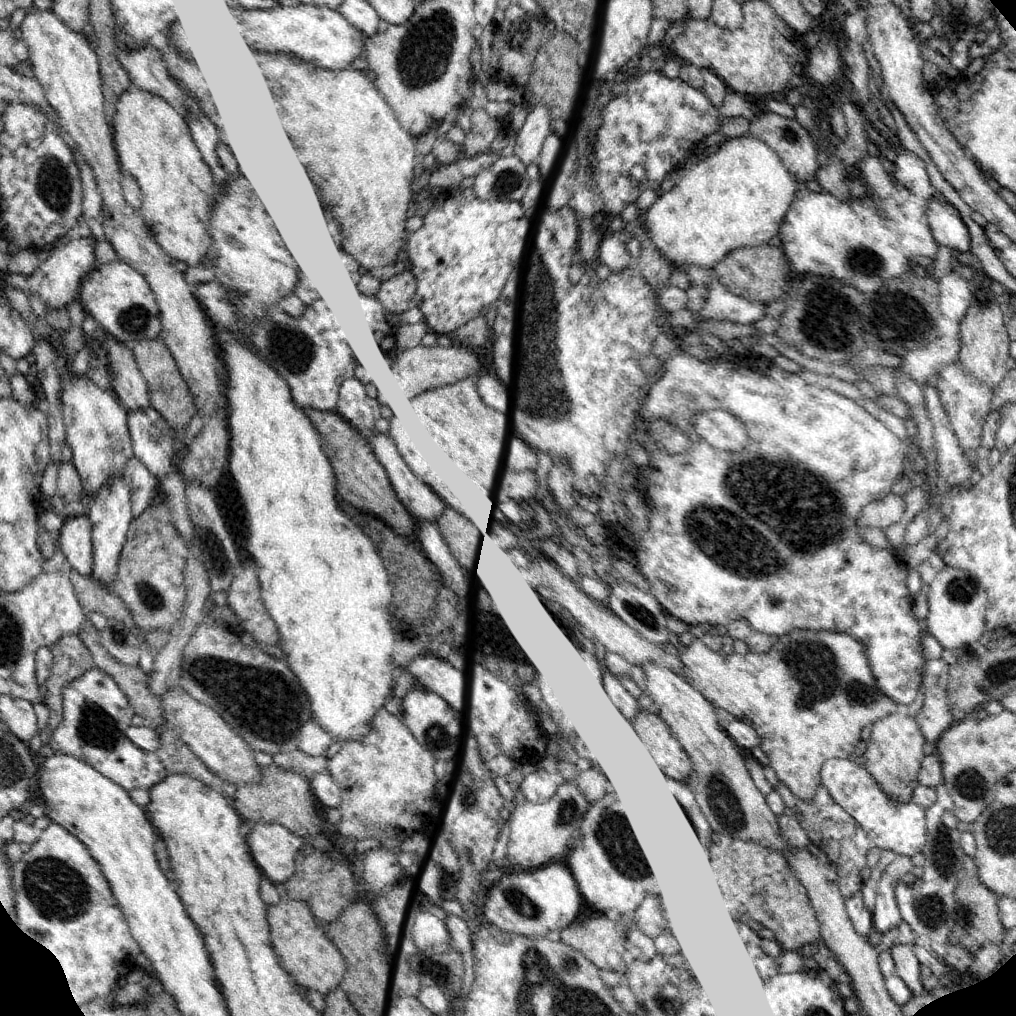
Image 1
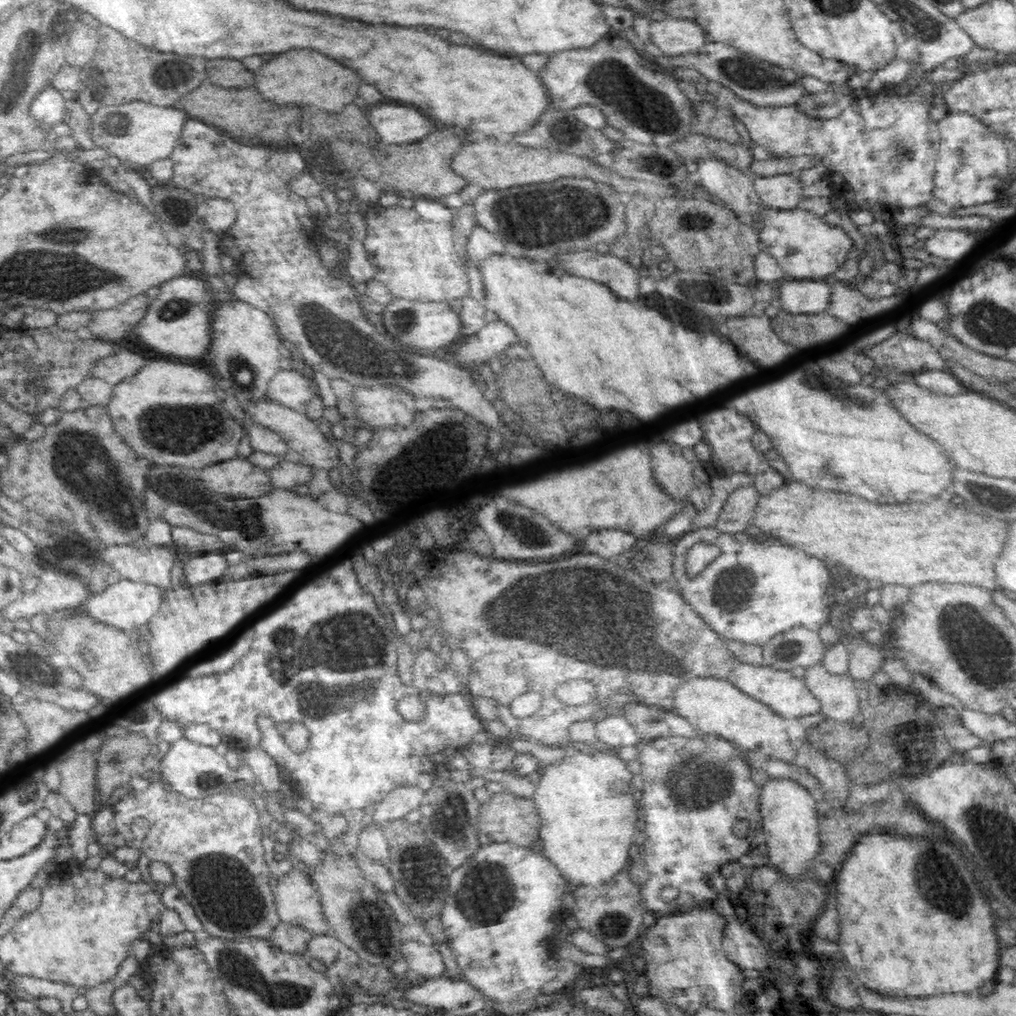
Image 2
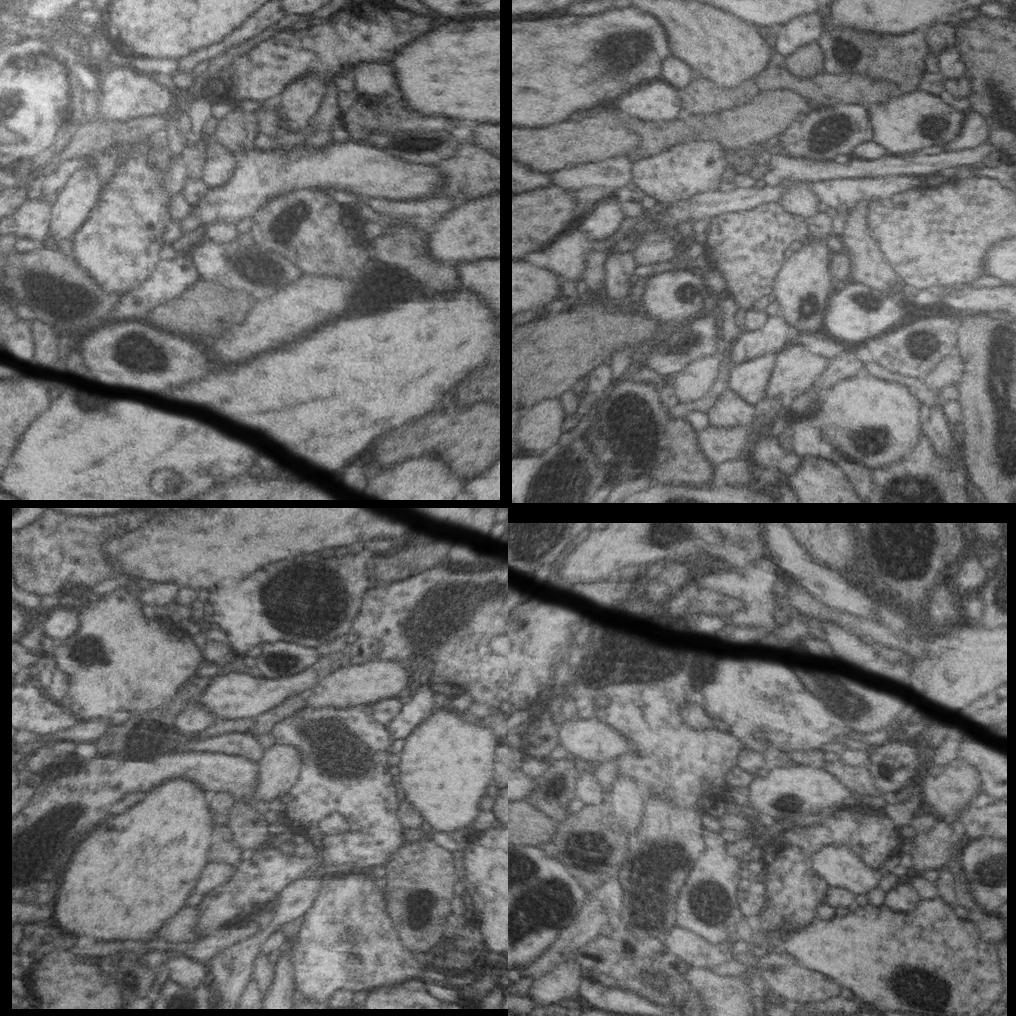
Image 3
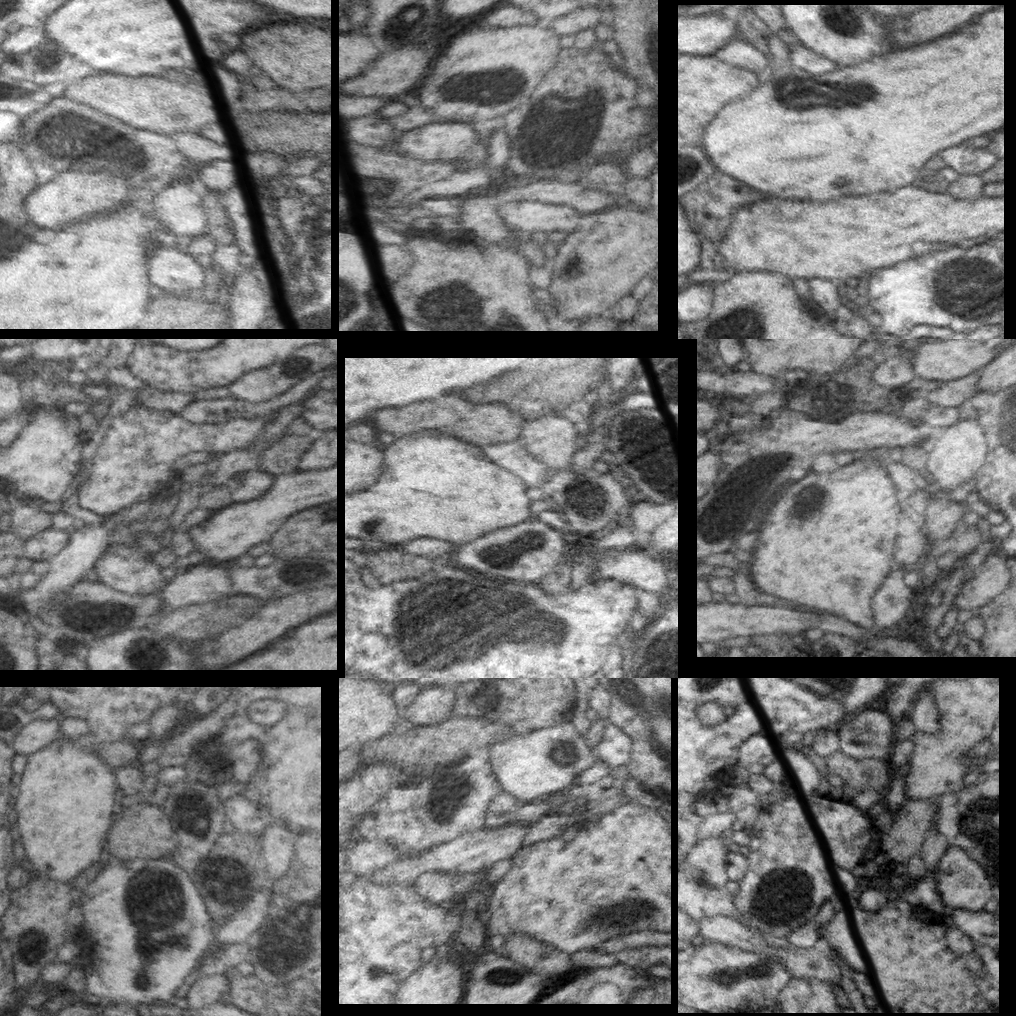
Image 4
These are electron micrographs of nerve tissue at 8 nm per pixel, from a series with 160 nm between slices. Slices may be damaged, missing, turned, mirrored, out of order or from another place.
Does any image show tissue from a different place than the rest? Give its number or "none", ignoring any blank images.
none

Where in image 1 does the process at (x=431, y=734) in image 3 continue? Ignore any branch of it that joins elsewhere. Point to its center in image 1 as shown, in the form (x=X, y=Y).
(x=731, y=198)

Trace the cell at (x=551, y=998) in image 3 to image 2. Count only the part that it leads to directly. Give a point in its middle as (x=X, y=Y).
(x=424, y=961)

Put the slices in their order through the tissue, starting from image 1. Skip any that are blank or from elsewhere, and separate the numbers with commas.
1, 2, 4, 3

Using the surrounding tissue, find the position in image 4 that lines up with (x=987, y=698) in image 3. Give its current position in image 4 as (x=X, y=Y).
(x=648, y=277)

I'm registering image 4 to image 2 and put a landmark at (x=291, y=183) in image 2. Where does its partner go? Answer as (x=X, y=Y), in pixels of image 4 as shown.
(x=363, y=858)

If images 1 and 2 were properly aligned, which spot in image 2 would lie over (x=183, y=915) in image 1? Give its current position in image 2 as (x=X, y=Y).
(x=397, y=14)

